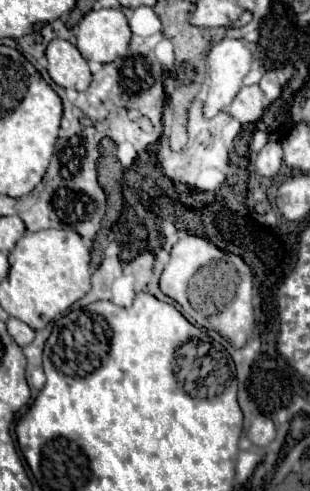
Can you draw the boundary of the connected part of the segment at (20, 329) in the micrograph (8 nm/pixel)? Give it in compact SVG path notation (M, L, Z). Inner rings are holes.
M9 318L7 320L7 332L15 338L15 342L19 346L25 346L25 344L33 342L33 330L25 322L21 322L17 318Z

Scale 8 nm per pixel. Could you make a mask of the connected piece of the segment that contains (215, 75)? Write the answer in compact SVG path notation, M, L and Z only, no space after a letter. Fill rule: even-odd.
M223 38L215 44L207 56L207 74L209 74L209 94L203 102L203 116L213 118L223 112L239 88L243 78L251 68L251 52L241 40Z

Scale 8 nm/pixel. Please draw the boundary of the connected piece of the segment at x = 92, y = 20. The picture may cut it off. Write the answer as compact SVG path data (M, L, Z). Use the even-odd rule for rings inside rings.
M117 8L87 12L79 22L77 50L85 60L109 64L123 58L131 40L125 14Z

